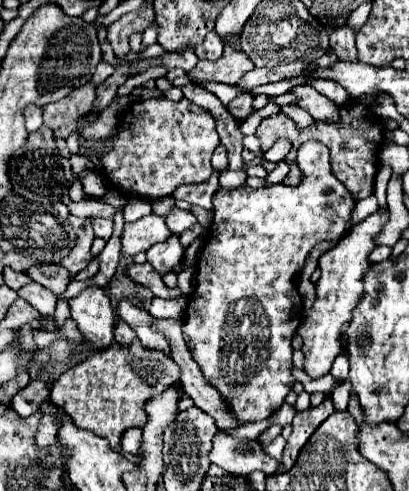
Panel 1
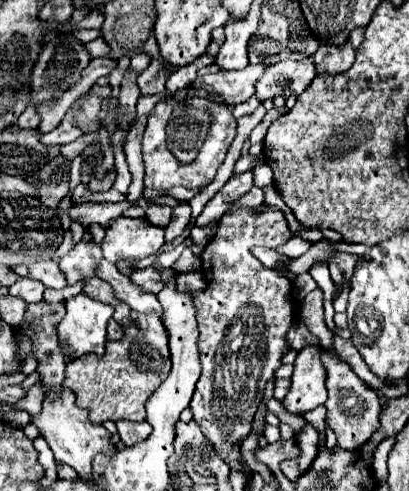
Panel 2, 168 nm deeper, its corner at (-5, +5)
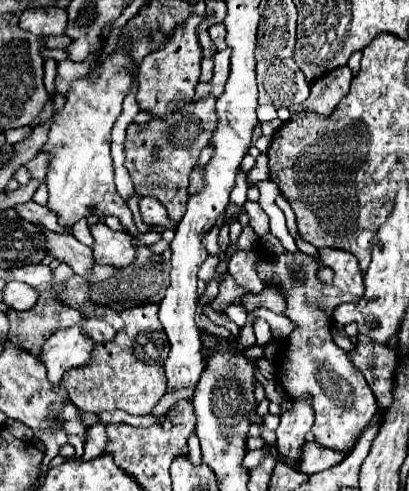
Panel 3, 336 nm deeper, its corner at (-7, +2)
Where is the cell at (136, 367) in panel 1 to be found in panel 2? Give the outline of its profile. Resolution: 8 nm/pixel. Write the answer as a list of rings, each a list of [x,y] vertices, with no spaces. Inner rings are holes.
[[[137,313],[131,317],[149,317],[149,327],[141,329],[137,325],[125,327],[121,341],[107,341],[103,357],[85,355],[77,361],[67,363],[63,387],[71,389],[77,395],[77,405],[89,409],[93,423],[103,423],[107,419],[129,419],[145,421],[145,403],[153,395],[153,389],[161,385],[165,373],[169,373],[169,347],[165,341],[165,329],[159,321],[159,315]]]

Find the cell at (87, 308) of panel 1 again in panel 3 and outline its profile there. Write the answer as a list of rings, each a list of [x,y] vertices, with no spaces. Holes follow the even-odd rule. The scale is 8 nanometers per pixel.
[[[81,322],[67,330],[53,332],[53,336],[43,344],[41,354],[41,362],[47,366],[47,378],[57,384],[67,370],[87,364],[93,348],[95,342],[81,330]]]

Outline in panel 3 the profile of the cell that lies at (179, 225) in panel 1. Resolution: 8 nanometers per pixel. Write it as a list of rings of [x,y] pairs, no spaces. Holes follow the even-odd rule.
[[[143,196],[139,200],[139,208],[141,208],[141,216],[143,216],[145,224],[171,228],[171,220],[167,216],[167,210],[163,208],[163,204],[159,204],[159,200],[155,200],[151,196]]]

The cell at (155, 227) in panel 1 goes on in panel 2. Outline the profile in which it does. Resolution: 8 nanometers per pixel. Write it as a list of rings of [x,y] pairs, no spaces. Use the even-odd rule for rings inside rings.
[[[117,217],[105,227],[101,241],[103,257],[111,263],[121,259],[143,259],[159,251],[165,243],[163,229],[145,223],[143,219]]]

